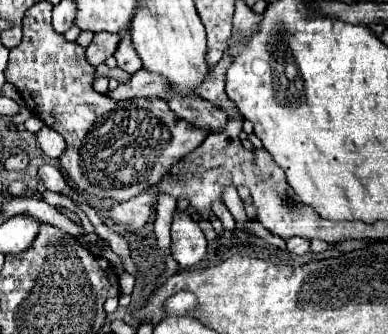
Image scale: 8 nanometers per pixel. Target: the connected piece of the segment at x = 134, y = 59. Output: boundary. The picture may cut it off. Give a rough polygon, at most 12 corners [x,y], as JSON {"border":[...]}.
{"border":[[120,31],[114,57],[118,67],[132,75],[142,69],[130,33]]}

